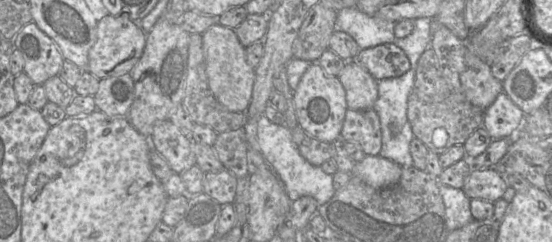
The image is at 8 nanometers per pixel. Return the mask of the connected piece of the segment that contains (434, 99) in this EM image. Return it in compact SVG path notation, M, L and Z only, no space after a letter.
M428 47L418 60L415 83L408 97L407 118L415 138L419 139L429 150L440 155L455 145L464 145L475 130L483 127L484 112L473 105L463 93L455 90L447 83L439 70L434 50Z

